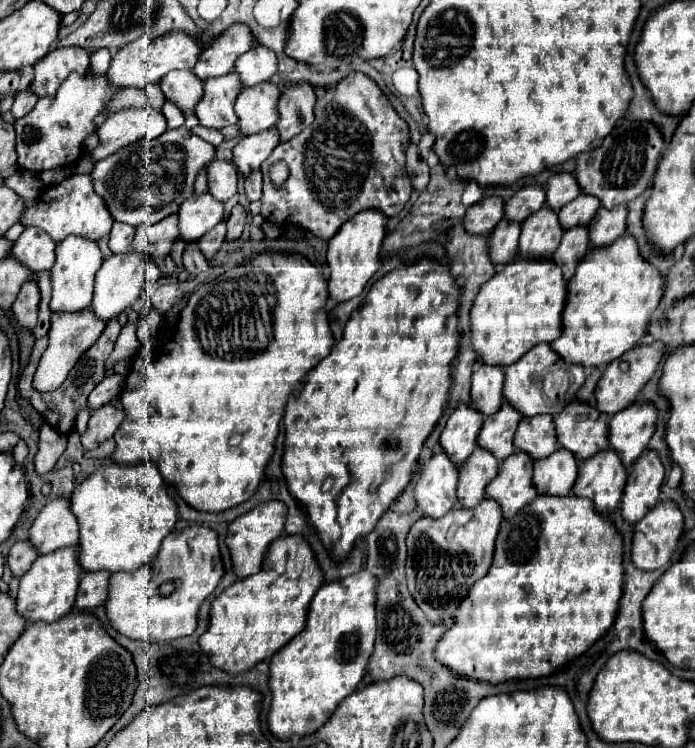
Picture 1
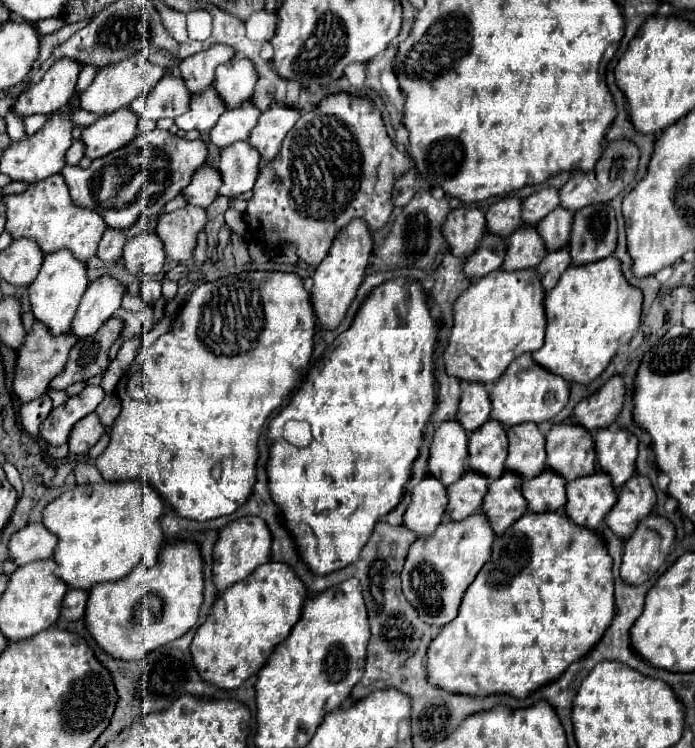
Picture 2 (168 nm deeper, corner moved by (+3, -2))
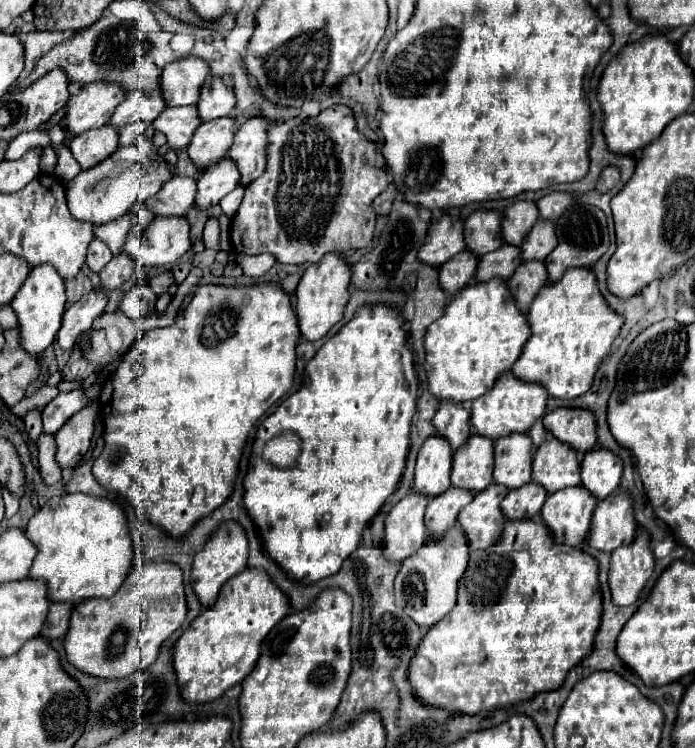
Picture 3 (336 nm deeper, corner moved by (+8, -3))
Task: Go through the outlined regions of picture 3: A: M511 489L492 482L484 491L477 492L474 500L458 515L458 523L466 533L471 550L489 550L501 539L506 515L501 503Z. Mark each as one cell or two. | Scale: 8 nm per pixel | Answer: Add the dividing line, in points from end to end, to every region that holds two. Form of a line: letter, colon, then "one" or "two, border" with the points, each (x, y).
A: one

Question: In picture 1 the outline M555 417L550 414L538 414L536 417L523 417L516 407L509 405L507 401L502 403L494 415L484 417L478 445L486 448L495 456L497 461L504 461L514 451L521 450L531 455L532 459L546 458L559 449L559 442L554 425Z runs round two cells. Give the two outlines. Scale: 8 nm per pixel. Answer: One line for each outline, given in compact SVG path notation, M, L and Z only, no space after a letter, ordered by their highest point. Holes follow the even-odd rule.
M504 401L494 415L484 417L478 445L492 452L497 461L504 461L516 451L514 438L522 418L516 407Z
M550 414L523 417L514 438L515 449L526 452L532 459L546 458L556 452L559 442L554 422L555 417Z

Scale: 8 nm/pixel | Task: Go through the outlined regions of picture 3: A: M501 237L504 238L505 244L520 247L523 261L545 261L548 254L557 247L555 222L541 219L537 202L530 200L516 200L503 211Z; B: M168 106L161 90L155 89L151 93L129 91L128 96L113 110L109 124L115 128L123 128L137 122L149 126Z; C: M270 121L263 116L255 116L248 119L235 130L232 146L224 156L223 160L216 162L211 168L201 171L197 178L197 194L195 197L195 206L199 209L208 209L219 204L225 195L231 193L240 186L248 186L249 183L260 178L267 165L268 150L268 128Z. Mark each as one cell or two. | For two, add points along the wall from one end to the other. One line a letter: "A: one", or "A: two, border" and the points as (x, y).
A: two, border (539, 217), (528, 232), (520, 246)
B: one
C: two, border (227, 156), (232, 159), (239, 171), (241, 183)

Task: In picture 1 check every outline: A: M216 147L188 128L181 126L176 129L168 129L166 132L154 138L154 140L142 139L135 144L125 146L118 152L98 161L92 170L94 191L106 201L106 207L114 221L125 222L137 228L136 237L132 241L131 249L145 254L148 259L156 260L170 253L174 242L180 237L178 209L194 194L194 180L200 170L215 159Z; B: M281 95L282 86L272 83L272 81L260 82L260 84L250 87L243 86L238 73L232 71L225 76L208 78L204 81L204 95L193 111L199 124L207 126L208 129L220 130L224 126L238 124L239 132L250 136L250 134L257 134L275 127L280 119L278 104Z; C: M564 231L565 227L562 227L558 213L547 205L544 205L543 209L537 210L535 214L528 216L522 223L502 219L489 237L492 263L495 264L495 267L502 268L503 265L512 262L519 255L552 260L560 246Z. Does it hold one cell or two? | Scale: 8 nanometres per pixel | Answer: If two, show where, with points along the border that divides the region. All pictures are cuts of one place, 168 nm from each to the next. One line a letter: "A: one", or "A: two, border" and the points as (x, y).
A: two, border (176, 213), (170, 213), (154, 223), (140, 225), (137, 228)
B: two, border (243, 86), (233, 105), (238, 123)
C: two, border (521, 223), (518, 239), (519, 254)

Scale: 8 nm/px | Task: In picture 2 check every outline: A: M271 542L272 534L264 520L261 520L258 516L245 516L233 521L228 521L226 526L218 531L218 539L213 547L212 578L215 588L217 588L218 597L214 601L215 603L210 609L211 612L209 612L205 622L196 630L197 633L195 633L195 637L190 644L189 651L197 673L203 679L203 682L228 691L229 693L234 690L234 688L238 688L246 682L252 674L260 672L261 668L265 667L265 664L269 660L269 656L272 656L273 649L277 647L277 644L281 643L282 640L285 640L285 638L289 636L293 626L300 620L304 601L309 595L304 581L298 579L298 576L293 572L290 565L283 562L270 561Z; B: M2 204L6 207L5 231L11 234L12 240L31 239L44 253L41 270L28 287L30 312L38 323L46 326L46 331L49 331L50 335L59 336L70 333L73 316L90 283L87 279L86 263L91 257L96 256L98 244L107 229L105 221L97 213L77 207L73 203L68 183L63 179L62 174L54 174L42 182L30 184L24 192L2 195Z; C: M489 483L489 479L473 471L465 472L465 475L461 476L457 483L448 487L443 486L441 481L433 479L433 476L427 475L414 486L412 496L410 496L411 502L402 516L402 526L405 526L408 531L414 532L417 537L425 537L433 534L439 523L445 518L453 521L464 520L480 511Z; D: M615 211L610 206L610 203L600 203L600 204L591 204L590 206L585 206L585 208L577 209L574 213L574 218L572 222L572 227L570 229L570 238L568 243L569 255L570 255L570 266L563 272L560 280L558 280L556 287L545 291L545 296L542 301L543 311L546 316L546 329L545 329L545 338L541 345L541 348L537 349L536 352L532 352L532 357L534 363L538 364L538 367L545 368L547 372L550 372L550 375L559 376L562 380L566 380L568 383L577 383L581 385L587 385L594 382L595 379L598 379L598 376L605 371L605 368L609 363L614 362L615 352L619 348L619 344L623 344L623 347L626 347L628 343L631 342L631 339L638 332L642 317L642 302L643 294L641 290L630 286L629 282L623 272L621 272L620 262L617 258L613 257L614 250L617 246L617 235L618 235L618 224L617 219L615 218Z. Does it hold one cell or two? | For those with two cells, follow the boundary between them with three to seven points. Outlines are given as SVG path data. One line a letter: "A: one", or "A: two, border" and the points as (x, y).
A: two, border (269, 561), (261, 564), (243, 579), (236, 581), (218, 594)
B: two, border (44, 255), (52, 251), (67, 250), (75, 258), (85, 263)
C: two, border (446, 487), (447, 503), (443, 513), (445, 517)
D: two, border (612, 255), (581, 266), (570, 265)

